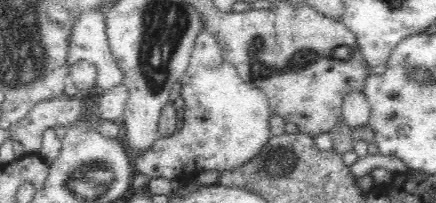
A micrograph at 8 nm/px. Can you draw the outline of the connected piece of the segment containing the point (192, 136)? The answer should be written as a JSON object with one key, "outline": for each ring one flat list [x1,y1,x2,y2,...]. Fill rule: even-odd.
{"outline":[[203,30,196,38,196,46,190,56,188,70,179,79,180,94,184,100,184,114,182,128,174,130,171,134,159,137,154,144,142,152,144,160,133,158,136,173,146,175,149,180,154,178,166,178,172,181,182,174,192,174,197,170,219,170,228,172,243,167,250,163,254,156,262,152,264,144,271,137,270,117,271,107,265,92,255,88,252,84,246,84,236,71,236,67,221,58,220,47,217,40]]}

